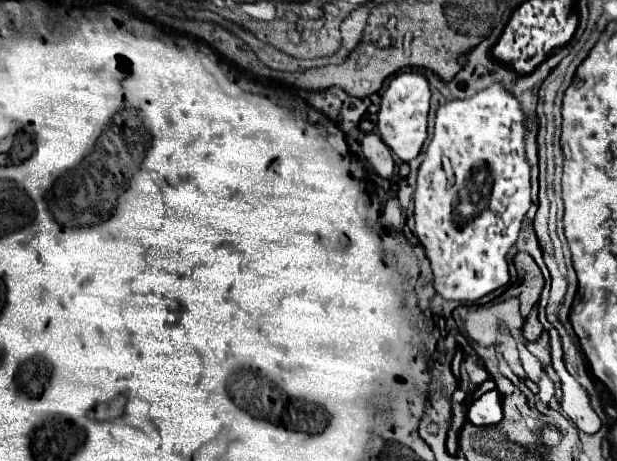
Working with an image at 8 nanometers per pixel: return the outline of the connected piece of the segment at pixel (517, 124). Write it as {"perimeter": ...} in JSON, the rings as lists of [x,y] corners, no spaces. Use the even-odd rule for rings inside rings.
{"perimeter":[[[492,83],[468,99],[446,101],[436,111],[434,135],[418,169],[414,219],[416,235],[434,271],[434,289],[448,301],[474,303],[510,281],[506,253],[516,243],[522,219],[532,205],[530,165],[524,149],[524,119],[520,101],[504,83]]]}

